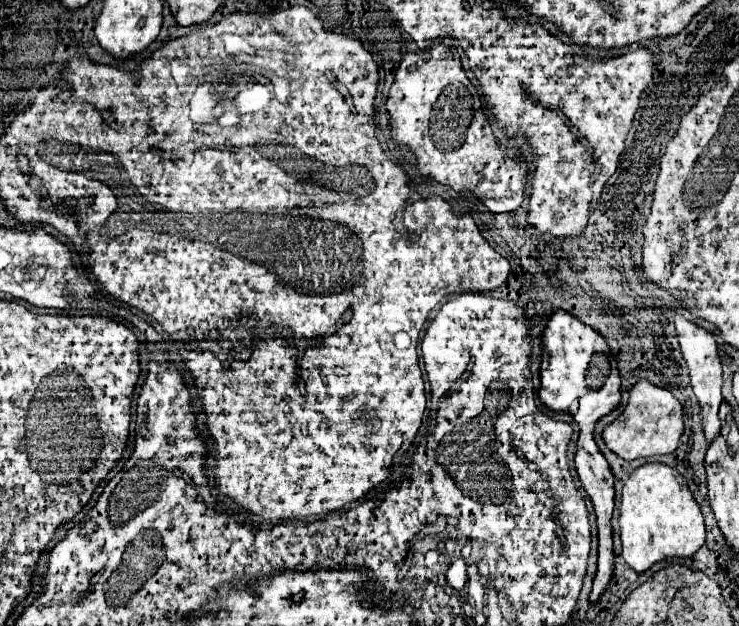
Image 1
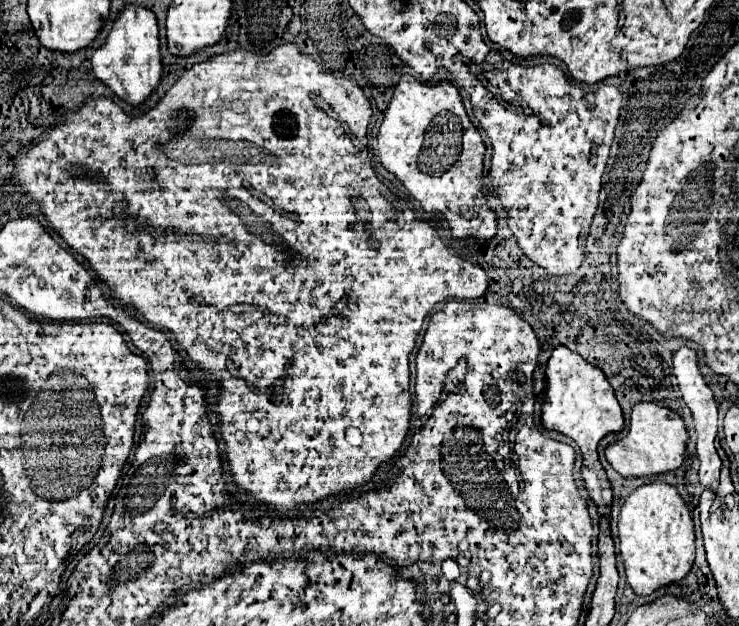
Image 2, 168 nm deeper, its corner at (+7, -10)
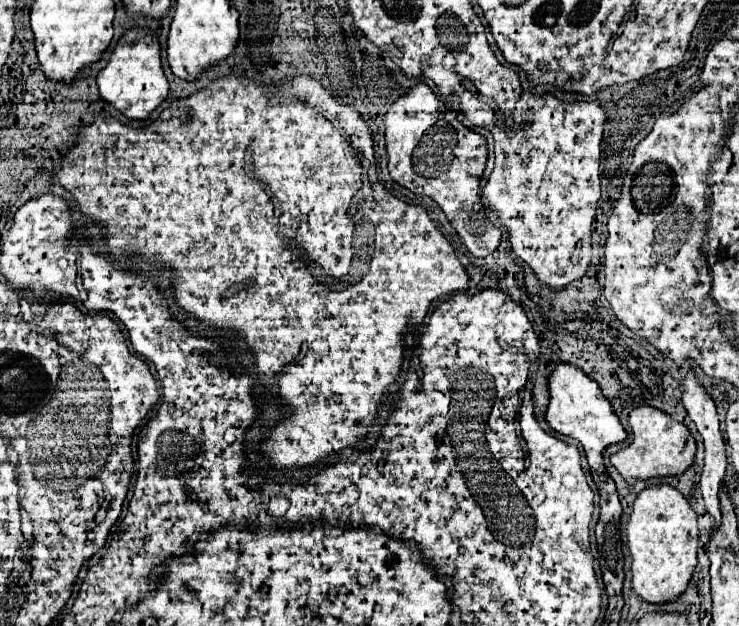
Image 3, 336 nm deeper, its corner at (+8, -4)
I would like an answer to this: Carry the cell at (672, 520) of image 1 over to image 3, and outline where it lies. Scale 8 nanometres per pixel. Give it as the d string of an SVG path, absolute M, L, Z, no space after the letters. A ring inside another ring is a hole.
M654 484L644 488L632 506L626 526L628 548L632 556L632 588L646 602L662 604L680 596L696 568L698 524L688 500L670 484Z

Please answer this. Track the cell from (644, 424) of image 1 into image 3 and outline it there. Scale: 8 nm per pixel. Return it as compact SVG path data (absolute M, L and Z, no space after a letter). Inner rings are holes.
M638 406L630 412L630 426L632 426L632 444L620 448L616 454L610 456L612 466L626 478L626 480L648 480L656 476L676 476L682 474L694 460L696 442L690 430L676 422L670 414L652 408L652 406Z

